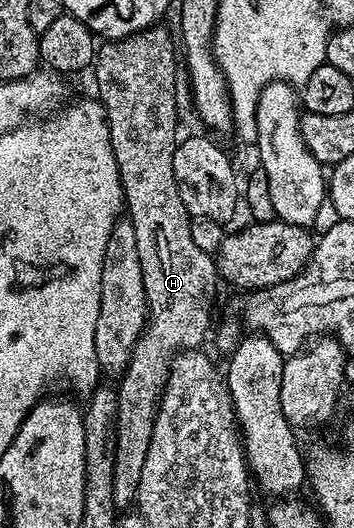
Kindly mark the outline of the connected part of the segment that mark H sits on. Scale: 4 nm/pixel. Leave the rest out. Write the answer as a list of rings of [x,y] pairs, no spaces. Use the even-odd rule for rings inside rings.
[[[156,24],[142,30],[140,34],[104,41],[98,47],[93,63],[95,82],[99,85],[97,98],[107,114],[107,127],[117,160],[125,214],[133,224],[133,232],[137,232],[137,256],[141,260],[141,276],[145,280],[147,301],[147,324],[143,328],[143,335],[131,350],[127,369],[117,382],[119,407],[115,425],[117,448],[113,452],[113,500],[119,508],[126,507],[123,506],[126,502],[134,503],[139,497],[141,468],[145,468],[145,456],[149,454],[149,440],[171,363],[183,351],[197,350],[204,345],[202,342],[206,340],[207,329],[211,326],[211,309],[215,306],[215,259],[193,244],[193,235],[189,232],[192,216],[185,208],[185,200],[181,200],[181,192],[177,192],[177,180],[173,176],[173,152],[177,145],[175,117],[181,114],[175,99],[175,58],[177,62],[177,42],[172,31],[170,34],[163,24]]]

